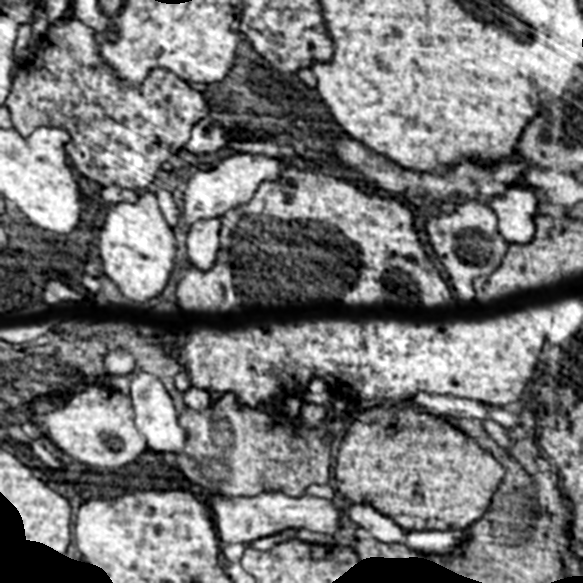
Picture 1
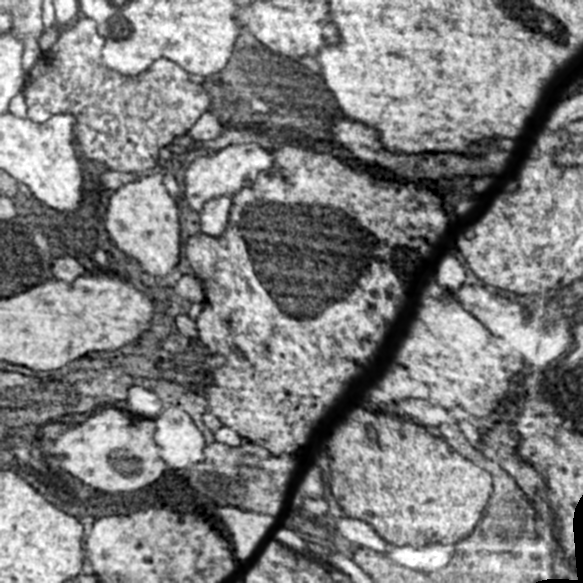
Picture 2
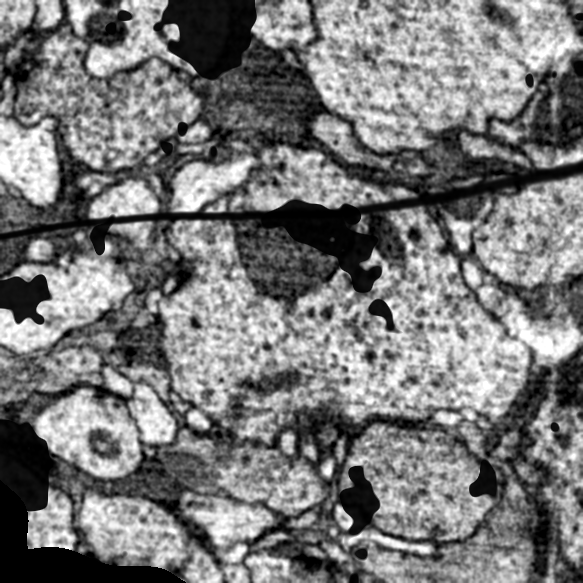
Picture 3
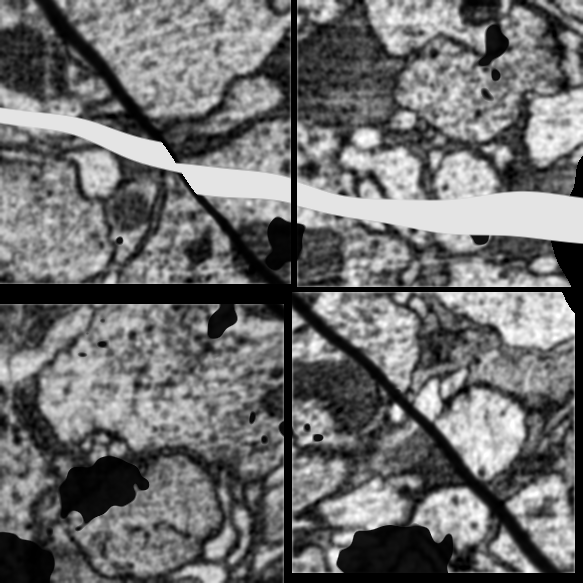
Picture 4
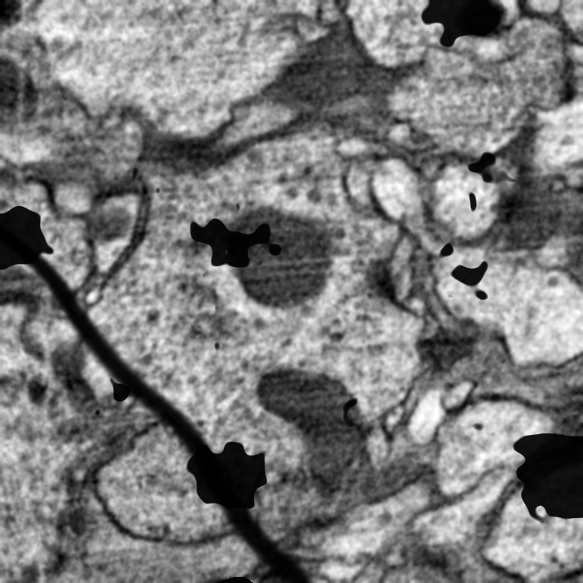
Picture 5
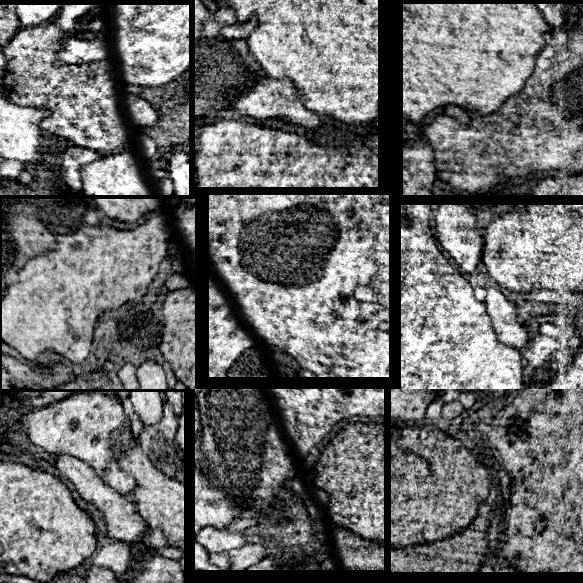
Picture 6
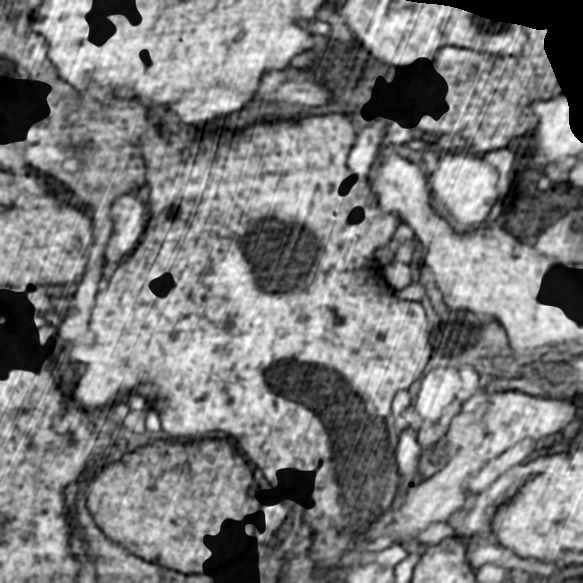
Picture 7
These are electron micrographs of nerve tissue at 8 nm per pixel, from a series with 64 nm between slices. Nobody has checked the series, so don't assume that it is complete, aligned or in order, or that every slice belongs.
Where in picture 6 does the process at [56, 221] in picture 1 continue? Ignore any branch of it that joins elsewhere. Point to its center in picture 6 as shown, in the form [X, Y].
[1, 128]

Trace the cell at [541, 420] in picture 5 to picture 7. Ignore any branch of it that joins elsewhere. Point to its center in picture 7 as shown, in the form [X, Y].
[514, 416]

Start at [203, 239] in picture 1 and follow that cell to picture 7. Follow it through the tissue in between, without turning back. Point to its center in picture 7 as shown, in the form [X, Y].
[364, 153]

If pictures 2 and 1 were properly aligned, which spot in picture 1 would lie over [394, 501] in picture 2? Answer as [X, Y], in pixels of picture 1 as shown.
[397, 483]

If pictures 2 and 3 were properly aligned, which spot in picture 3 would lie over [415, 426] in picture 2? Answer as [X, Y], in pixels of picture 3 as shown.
[437, 432]

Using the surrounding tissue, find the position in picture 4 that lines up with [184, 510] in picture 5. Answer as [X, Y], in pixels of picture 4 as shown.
[147, 552]

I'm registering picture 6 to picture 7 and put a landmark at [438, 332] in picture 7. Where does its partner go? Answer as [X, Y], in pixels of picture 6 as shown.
[152, 321]

